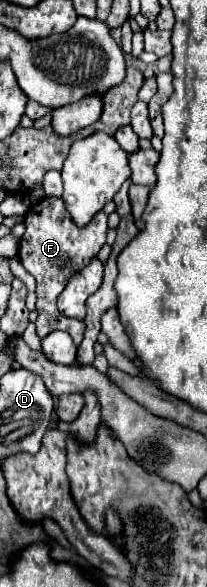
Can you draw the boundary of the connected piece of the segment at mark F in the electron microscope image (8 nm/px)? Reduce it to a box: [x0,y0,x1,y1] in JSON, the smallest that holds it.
[18,198,108,346]

